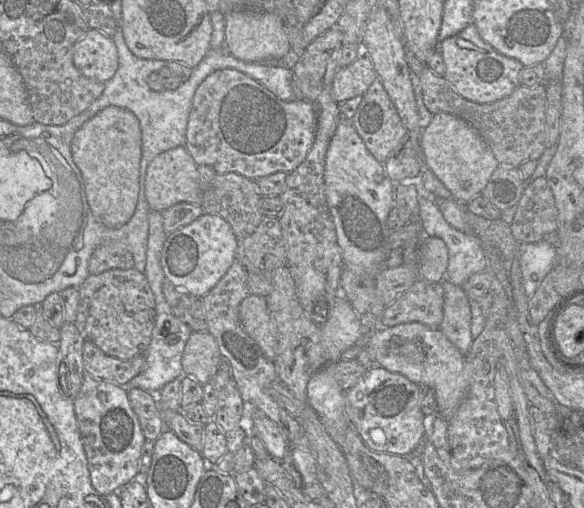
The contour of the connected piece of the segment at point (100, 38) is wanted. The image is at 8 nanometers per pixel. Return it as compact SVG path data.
M89 29L74 45L73 62L85 77L106 83L118 68L117 47L103 32Z

